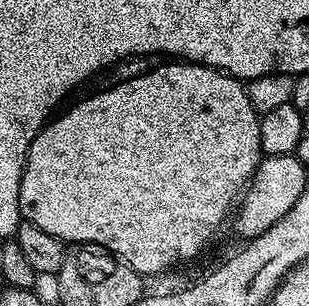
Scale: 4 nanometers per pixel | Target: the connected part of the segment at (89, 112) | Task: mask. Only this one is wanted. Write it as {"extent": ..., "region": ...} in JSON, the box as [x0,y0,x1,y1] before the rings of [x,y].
{"extent":[18,63,264,277],"region":[[[163,63],[166,63],[163,67],[154,67],[143,75],[134,75],[131,79],[108,88],[107,91],[98,91],[95,95],[80,100],[75,107],[68,108],[59,119],[51,118],[28,149],[18,194],[18,204],[25,222],[44,229],[44,233],[52,233],[52,237],[62,240],[63,244],[100,247],[127,263],[133,271],[137,271],[143,277],[158,275],[161,271],[168,270],[174,262],[182,263],[185,259],[196,258],[213,241],[214,234],[221,229],[222,222],[226,219],[226,214],[229,211],[231,214],[236,200],[264,158],[260,145],[260,116],[252,109],[252,101],[248,101],[246,88],[239,80],[224,71],[204,67],[200,63]]]}

